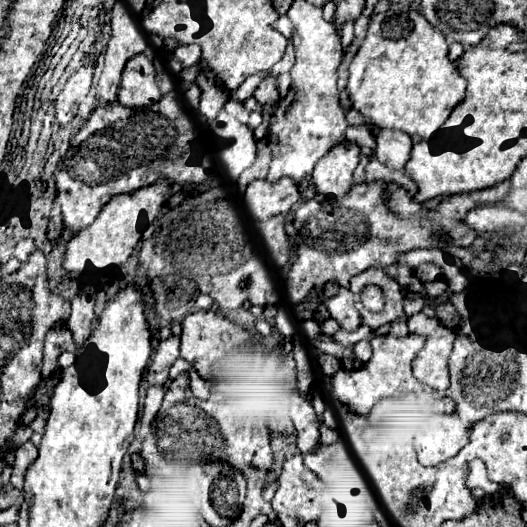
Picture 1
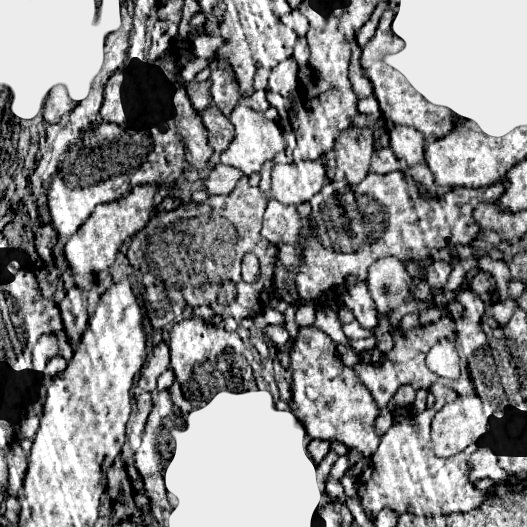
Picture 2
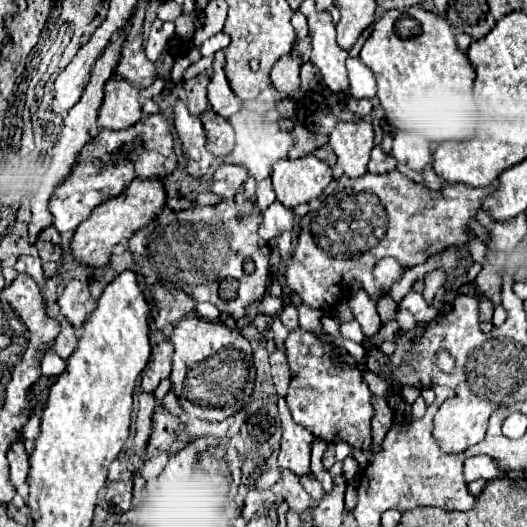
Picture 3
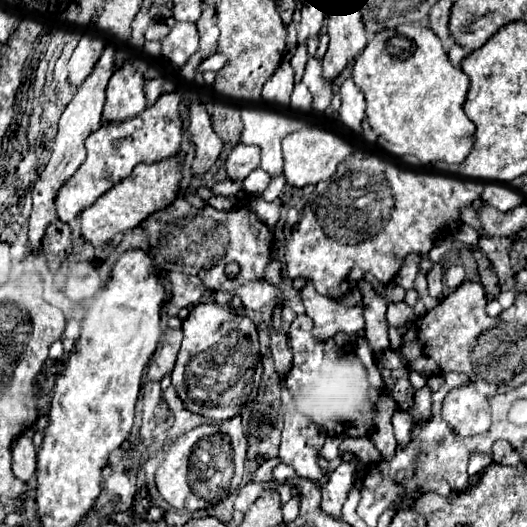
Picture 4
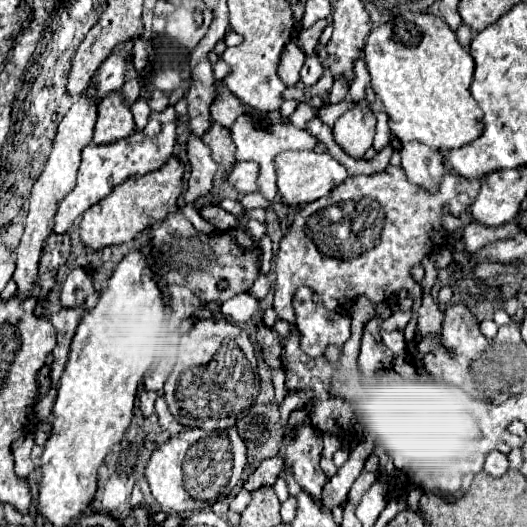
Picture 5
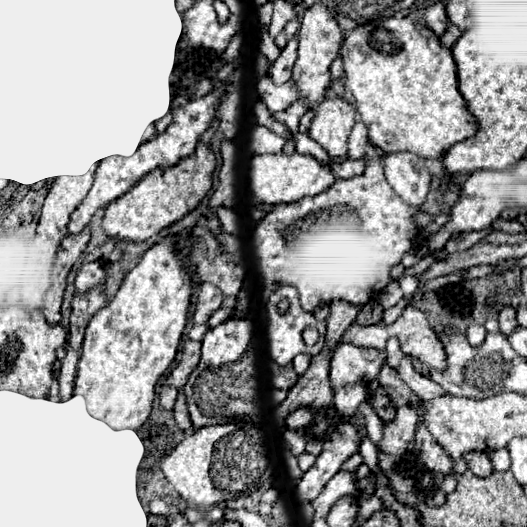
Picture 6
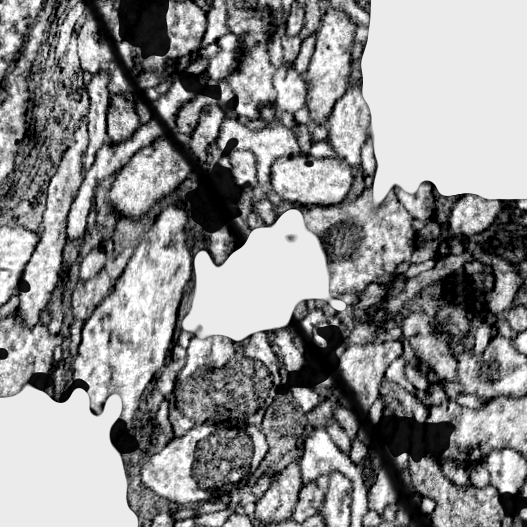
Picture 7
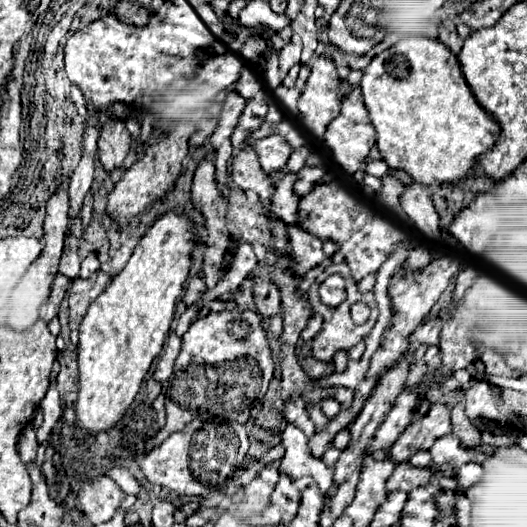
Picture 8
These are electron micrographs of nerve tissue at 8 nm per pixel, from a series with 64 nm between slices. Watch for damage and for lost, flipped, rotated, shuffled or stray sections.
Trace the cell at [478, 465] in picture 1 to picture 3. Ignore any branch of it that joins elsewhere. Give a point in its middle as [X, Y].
[477, 467]

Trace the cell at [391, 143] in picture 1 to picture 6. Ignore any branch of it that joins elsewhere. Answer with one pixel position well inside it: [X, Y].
[407, 172]

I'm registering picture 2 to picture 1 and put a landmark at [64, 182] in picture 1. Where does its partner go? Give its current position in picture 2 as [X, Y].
[50, 191]

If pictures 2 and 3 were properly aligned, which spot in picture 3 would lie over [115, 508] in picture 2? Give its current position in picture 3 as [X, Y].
[115, 508]

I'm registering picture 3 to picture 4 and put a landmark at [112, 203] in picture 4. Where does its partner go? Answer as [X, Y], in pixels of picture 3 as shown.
[108, 213]

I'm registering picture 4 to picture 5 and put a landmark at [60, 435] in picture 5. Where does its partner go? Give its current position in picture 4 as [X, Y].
[63, 429]

